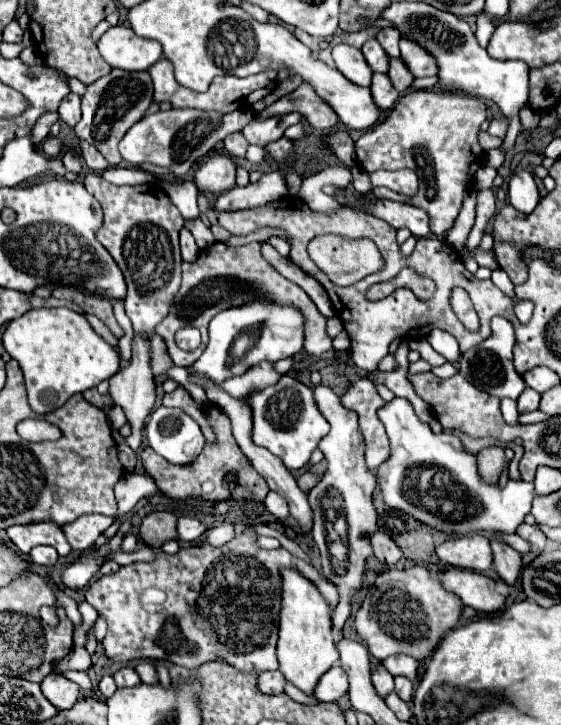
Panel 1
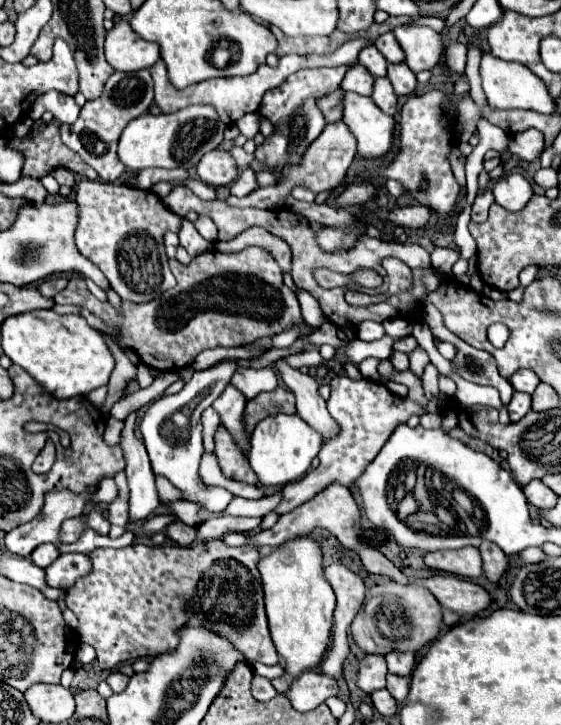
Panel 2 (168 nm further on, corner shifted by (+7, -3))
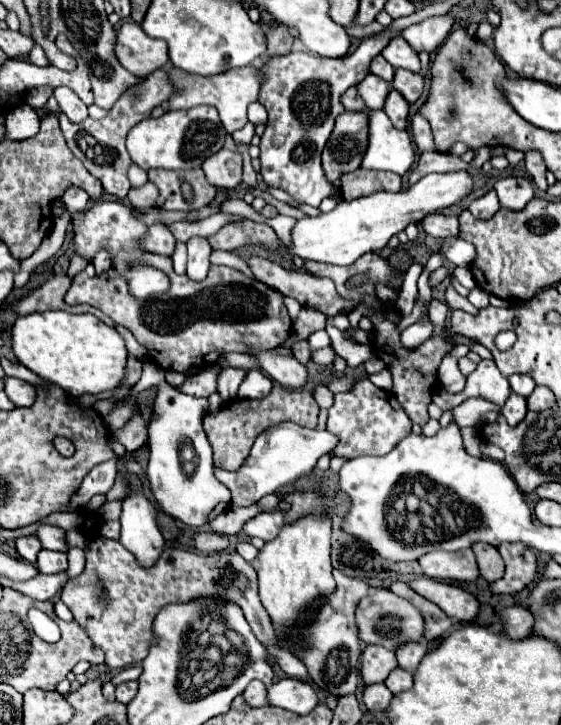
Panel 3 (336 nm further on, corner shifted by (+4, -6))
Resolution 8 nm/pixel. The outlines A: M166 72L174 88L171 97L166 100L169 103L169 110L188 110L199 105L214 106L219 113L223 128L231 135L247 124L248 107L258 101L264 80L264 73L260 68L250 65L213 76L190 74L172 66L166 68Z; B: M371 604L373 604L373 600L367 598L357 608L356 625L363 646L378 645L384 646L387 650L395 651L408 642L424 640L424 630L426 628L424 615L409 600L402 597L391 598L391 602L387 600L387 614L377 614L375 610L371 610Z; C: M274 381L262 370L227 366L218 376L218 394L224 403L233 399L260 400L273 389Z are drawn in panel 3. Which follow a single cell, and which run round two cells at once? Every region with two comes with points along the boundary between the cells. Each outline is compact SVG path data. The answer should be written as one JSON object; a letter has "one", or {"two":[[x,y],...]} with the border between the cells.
{"A":"one","B":"one","C":{"two":[[248,370],[238,385],[238,398]]}}

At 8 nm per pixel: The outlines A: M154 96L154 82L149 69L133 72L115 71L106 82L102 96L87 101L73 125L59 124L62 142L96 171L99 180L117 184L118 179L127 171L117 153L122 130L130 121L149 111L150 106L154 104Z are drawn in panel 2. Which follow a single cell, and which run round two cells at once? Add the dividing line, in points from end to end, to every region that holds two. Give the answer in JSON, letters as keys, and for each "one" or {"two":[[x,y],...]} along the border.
{"A":"one"}

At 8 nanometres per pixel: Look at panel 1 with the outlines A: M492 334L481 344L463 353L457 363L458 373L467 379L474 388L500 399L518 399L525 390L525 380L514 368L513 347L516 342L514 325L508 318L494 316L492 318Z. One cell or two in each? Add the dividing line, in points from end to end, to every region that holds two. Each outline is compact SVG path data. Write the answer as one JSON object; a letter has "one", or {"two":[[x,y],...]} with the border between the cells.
{"A":"one"}

